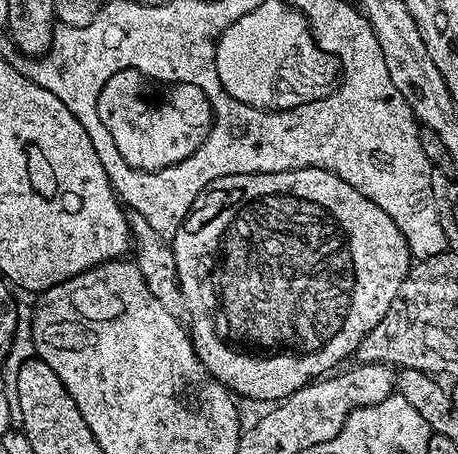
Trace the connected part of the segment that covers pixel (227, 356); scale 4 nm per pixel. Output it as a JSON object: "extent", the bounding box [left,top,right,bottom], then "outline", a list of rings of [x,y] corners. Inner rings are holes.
{"extent":[171,168,411,402],"outline":[[[296,168],[290,172],[256,172],[255,174],[231,174],[219,176],[215,182],[208,184],[197,196],[193,203],[193,210],[181,222],[171,240],[175,256],[175,266],[178,268],[178,285],[181,287],[182,296],[189,296],[189,304],[184,311],[193,323],[191,339],[197,356],[203,366],[213,377],[224,384],[230,393],[238,397],[246,396],[249,400],[273,400],[269,402],[284,402],[291,396],[296,396],[297,391],[306,384],[332,373],[340,360],[353,356],[367,340],[368,332],[384,318],[393,304],[393,299],[398,298],[402,291],[402,284],[411,271],[411,257],[408,242],[400,232],[399,226],[374,204],[343,182],[335,173],[323,169]],[[197,224],[209,224],[209,244],[213,244],[213,252],[205,256],[209,260],[209,268],[189,268],[189,236],[193,236],[193,228]]]}

